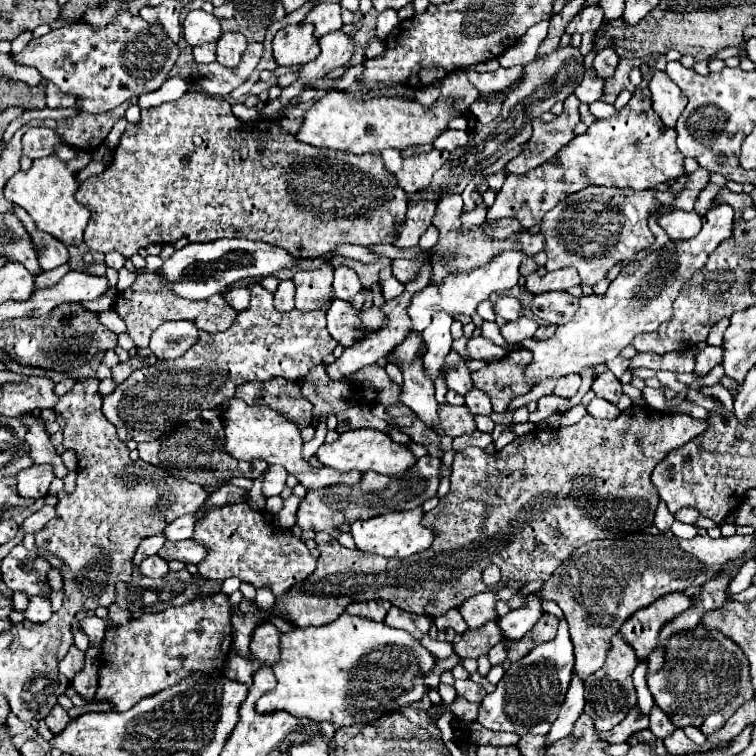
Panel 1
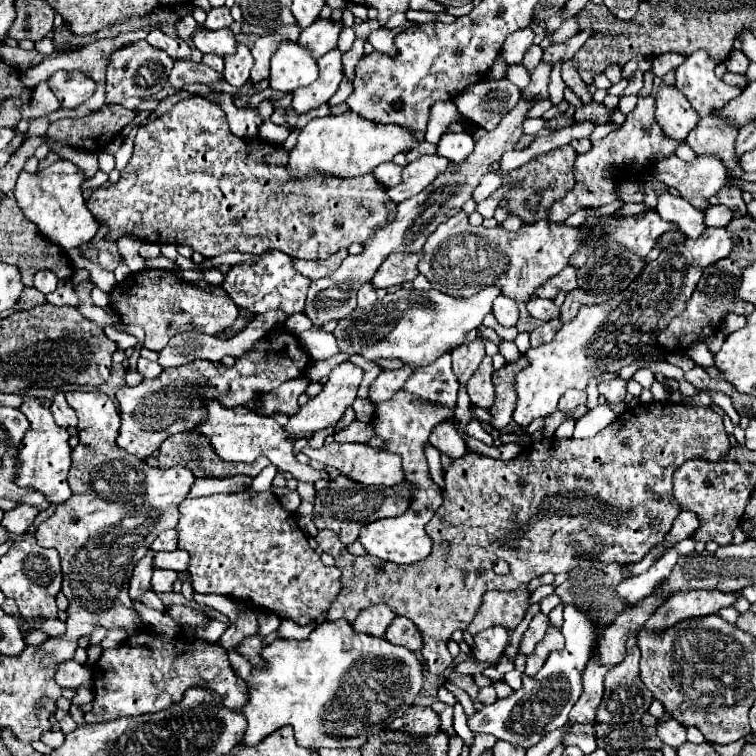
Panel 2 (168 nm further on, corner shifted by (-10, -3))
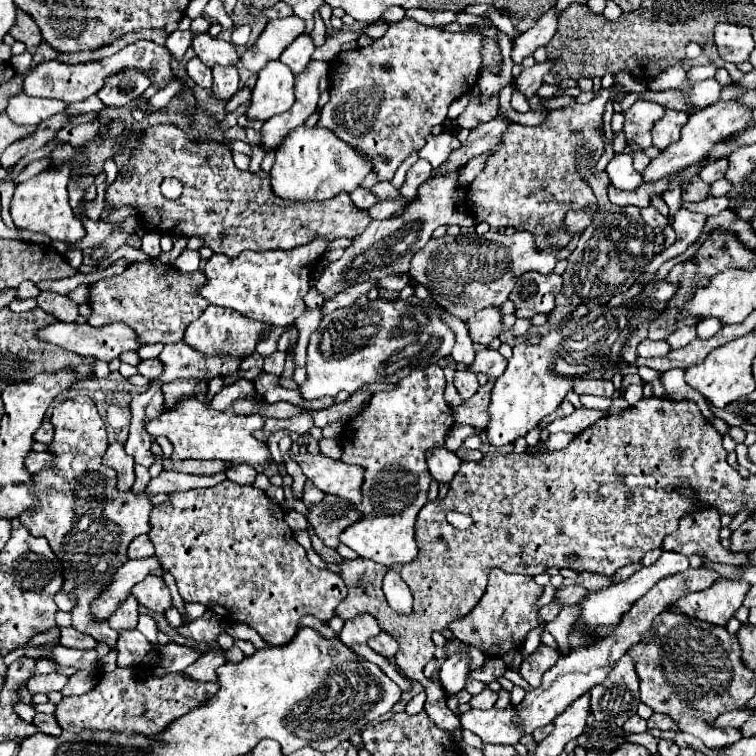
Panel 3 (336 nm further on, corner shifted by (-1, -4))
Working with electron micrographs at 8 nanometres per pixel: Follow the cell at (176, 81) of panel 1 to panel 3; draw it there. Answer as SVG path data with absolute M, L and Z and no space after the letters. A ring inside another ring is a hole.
M17 94L9 100L9 118L15 124L39 124L41 120L47 120L49 116L65 110L65 102L59 100L47 100L47 98L31 98L27 94Z

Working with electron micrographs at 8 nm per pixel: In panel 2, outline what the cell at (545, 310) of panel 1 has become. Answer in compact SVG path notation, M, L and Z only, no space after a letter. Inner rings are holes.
M534 299L534 301L528 301L526 307L532 317L542 321L550 321L560 315L560 307L554 303L554 299Z

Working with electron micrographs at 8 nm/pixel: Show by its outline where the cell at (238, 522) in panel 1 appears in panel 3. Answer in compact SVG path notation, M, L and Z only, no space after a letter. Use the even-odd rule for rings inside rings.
M223 480L221 484L217 484L213 488L197 488L197 490L189 490L189 492L173 492L173 494L169 494L169 500L165 500L159 506L153 506L149 522L151 522L151 530L149 530L147 536L149 536L149 540L153 540L155 556L157 556L157 560L161 560L161 566L167 572L173 574L173 578L177 582L177 588L179 588L179 594L183 596L183 600L185 602L199 602L199 604L207 606L209 610L217 612L221 616L221 620L225 620L225 622L241 622L241 624L247 624L247 626L255 628L259 632L259 636L269 646L283 646L283 644L291 642L291 638L299 630L299 620L303 616L307 616L307 614L319 618L321 622L331 620L331 616L335 616L335 608L347 596L347 586L341 580L341 576L335 574L335 572L331 572L331 570L319 570L319 568L315 568L307 560L305 550L295 542L293 532L291 532L291 528L285 522L283 508L279 504L275 504L273 500L267 500L265 492L259 490L259 488L255 488L255 486L239 486L239 484L231 482L231 480Z

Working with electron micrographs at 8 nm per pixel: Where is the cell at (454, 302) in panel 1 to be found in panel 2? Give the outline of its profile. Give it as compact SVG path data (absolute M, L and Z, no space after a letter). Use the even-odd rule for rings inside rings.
M494 285L484 287L482 291L474 293L472 297L452 297L452 295L444 295L436 289L430 289L430 291L398 289L396 293L388 293L382 301L376 301L372 307L366 307L366 309L356 307L348 319L338 321L334 335L336 335L338 345L340 345L340 355L324 361L326 363L324 367L330 367L330 363L336 367L338 363L346 361L348 355L352 355L352 353L358 353L358 355L366 357L368 361L376 361L378 357L384 357L384 359L402 359L404 363L408 363L412 367L430 365L448 349L462 345L468 331L482 325L482 319L492 311L492 303L498 295L500 295L500 287L494 287Z

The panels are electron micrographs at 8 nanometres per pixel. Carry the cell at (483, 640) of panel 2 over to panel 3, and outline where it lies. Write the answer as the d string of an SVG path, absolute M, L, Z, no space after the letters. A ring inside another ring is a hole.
M459 652L459 654L447 658L443 662L443 666L439 668L439 674L437 674L445 696L453 696L459 690L463 690L467 674L469 674L469 658L467 658L467 654Z

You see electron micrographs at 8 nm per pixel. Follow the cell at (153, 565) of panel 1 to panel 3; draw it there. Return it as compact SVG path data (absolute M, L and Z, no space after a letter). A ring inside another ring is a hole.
M147 576L139 584L135 584L131 596L139 602L139 606L145 606L155 614L165 614L173 606L169 588L159 576Z

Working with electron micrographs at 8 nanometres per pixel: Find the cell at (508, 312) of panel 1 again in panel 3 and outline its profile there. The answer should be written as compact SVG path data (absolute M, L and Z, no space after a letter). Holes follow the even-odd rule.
M485 308L481 312L477 312L473 318L469 318L467 330L469 330L469 338L473 342L481 342L481 344L489 344L493 338L497 338L499 330L501 330L501 318L503 314L499 312L499 308Z

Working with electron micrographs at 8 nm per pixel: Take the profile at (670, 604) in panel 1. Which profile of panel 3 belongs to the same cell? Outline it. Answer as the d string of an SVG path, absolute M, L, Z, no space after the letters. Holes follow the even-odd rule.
M719 578L711 588L683 596L677 604L673 604L673 608L685 616L725 626L727 620L731 620L741 608L749 588L751 584L745 580Z

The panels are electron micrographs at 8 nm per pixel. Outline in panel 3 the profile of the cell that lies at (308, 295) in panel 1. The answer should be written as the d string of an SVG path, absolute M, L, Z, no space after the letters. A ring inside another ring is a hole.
M457 172L431 178L419 186L417 198L405 208L403 216L371 220L365 232L353 240L353 246L349 246L337 262L331 262L323 270L319 282L315 284L317 290L323 294L323 298L335 296L337 292L365 280L379 280L389 274L409 272L413 254L419 252L431 240L431 234L435 232L435 228L457 224L457 216L455 216L457 210L453 202L455 188L457 188Z

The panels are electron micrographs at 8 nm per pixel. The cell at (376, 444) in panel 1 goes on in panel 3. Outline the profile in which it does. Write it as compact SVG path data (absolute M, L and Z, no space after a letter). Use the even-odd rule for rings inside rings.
M295 454L291 458L301 466L305 478L311 480L321 492L341 496L353 504L361 502L363 470L359 466L349 466L323 454Z

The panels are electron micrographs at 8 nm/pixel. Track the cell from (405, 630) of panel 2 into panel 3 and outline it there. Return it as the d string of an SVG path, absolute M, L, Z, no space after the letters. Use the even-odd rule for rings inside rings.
M381 632L381 634L377 634L375 638L369 638L367 640L367 646L373 650L373 652L377 652L377 654L381 654L381 656L385 656L385 658L393 658L393 654L397 652L397 640L393 640L389 634L385 634L385 632Z

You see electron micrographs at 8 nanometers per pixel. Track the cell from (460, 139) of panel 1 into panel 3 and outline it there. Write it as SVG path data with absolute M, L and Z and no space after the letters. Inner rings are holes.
M441 132L437 136L429 134L425 146L419 150L419 156L425 158L433 168L439 168L449 158L449 154L459 146L461 142L451 132Z

